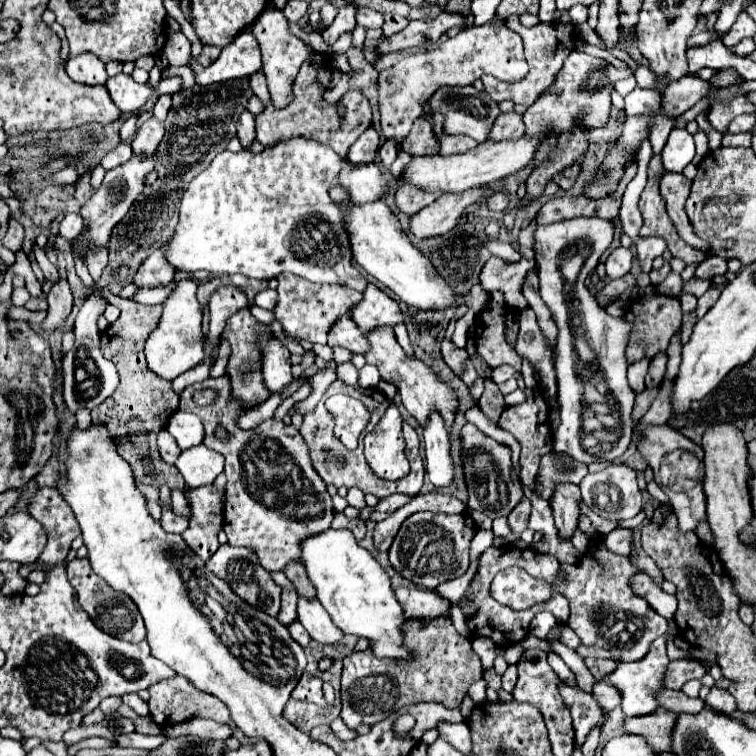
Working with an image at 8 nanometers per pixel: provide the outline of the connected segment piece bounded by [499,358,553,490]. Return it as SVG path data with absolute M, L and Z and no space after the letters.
M522 358L521 369L523 380L525 383L524 392L526 393L525 404L519 406L511 406L505 408L500 416L499 427L507 432L511 432L517 442L521 444L521 456L519 456L519 464L521 464L521 480L529 490L537 488L537 476L539 476L539 462L541 458L553 450L553 438L549 434L549 410L547 410L547 398L543 396L541 388L539 388L538 379L536 379L535 371L527 358Z

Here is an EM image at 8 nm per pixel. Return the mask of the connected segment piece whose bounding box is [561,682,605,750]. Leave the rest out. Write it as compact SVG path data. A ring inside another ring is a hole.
M561 682L561 696L565 698L565 704L571 710L573 726L575 726L575 746L581 750L587 734L593 728L601 728L605 724L605 712L591 694L571 688L563 682Z

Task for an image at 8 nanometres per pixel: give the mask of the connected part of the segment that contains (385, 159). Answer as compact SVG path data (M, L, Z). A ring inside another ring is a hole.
M385 142L385 144L381 146L381 150L379 150L379 158L381 158L383 166L391 168L393 160L397 158L397 144L395 144L395 142Z

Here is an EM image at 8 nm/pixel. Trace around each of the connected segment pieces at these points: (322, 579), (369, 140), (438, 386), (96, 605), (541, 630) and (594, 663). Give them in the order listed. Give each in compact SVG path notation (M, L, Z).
M331 528L325 534L307 538L301 544L301 552L303 566L317 588L317 600L329 612L331 620L343 630L343 634L367 638L369 650L377 658L413 660L413 652L403 646L405 614L391 588L391 578L363 546L347 534L347 530Z
M371 126L363 132L363 136L359 136L359 140L349 148L347 160L351 164L369 164L373 162L375 154L379 148L379 132Z
M377 330L377 334L367 334L369 342L371 342L371 350L365 354L367 358L367 364L373 364L377 366L381 378L393 386L397 386L397 390L401 392L401 400L403 400L403 406L407 408L407 412L421 424L421 428L427 426L429 422L429 414L437 412L441 414L443 422L445 422L445 428L447 432L451 430L453 426L453 420L455 420L455 414L459 410L459 398L457 398L457 392L445 384L427 364L423 364L419 358L415 356L407 356L403 352L403 348L397 344L395 340L395 334L393 330Z
M79 558L71 560L69 566L67 566L67 576L69 576L71 586L77 592L81 608L89 614L89 618L93 620L93 624L97 628L101 628L103 632L107 632L111 636L117 636L117 638L121 638L125 642L145 640L145 624L143 624L141 612L137 610L133 600L127 594L121 594L121 592L113 590L101 576L97 576L87 558L85 560L79 560Z
M548 611L537 614L530 623L530 633L544 639L549 631L557 624L554 615Z
M585 658L585 664L589 668L589 672L595 676L595 680L599 678L605 678L607 674L611 674L617 664L613 660L597 660L597 658Z

